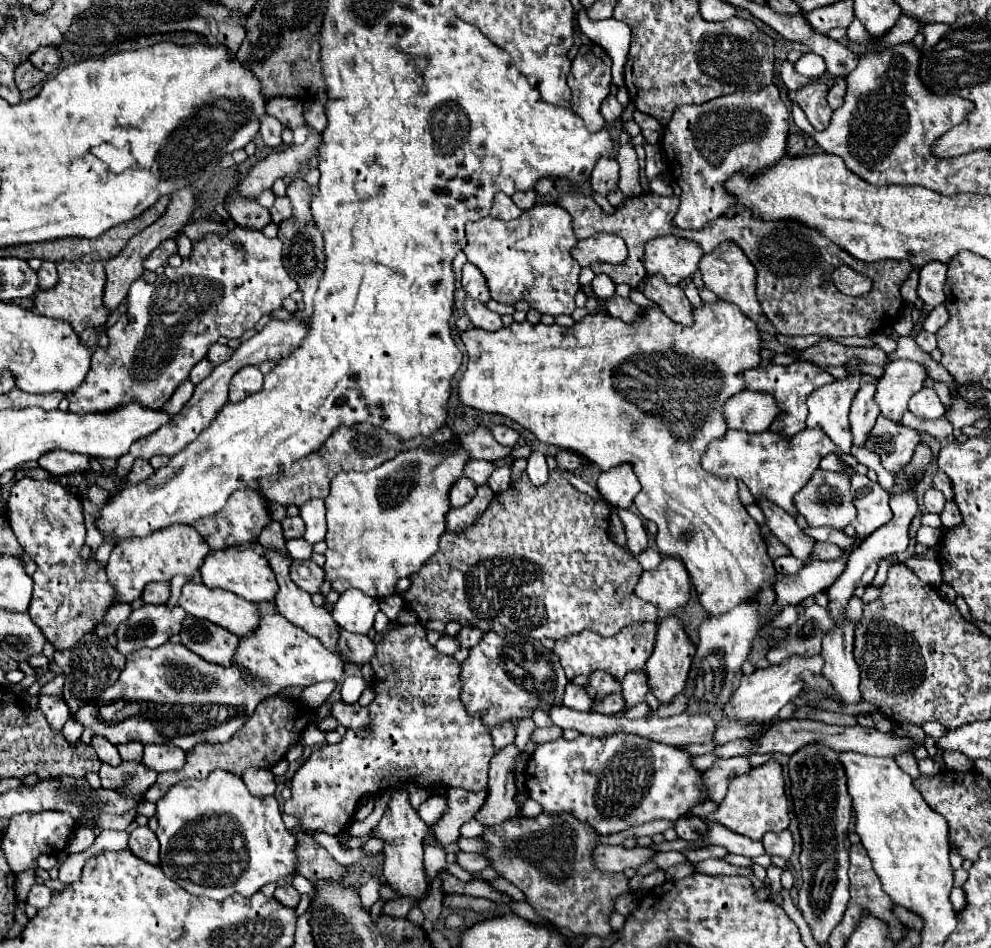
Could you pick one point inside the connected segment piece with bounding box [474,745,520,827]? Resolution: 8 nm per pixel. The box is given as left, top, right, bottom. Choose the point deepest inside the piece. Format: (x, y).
(499, 806)

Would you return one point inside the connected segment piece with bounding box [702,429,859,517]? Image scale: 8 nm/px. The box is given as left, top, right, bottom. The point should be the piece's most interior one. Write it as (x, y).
(777, 468)

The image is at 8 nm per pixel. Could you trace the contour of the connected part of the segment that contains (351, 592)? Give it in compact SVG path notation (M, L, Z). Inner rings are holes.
M348 589L340 595L332 609L332 617L350 633L368 633L374 623L374 615L380 611L374 597L366 597L360 589Z

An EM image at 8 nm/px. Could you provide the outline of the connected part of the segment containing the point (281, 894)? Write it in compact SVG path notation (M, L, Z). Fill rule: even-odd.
M278 887L276 889L276 893L274 893L274 897L282 903L282 905L286 905L286 907L296 907L298 905L298 901L300 901L300 893L294 889L294 887Z

